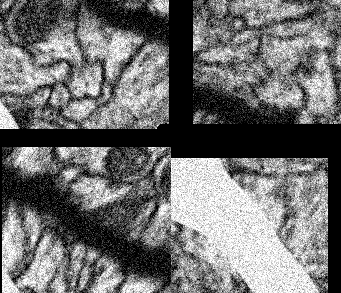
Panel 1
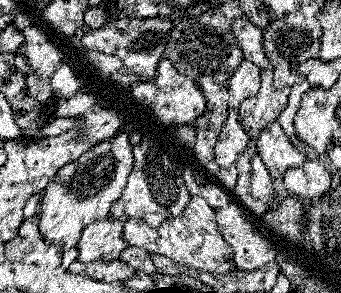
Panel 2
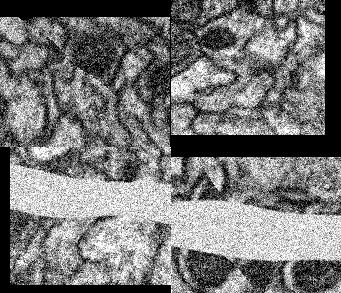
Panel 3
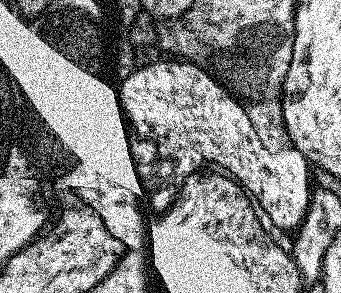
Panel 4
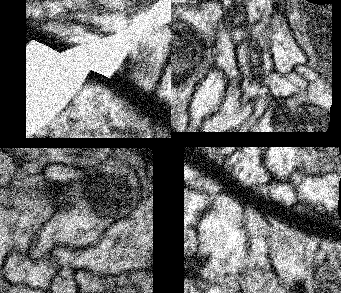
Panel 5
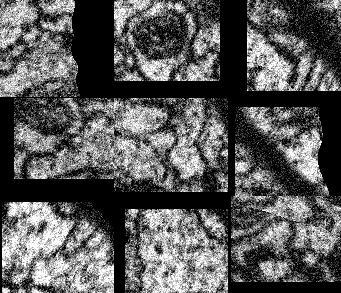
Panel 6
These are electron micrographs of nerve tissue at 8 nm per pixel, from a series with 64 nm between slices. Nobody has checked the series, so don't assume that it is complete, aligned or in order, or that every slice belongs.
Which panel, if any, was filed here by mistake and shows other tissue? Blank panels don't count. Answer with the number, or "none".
4

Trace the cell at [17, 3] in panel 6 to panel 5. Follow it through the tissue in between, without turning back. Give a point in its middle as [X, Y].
[285, 51]

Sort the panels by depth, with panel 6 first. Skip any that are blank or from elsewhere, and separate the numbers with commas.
6, 3, 2, 1, 5

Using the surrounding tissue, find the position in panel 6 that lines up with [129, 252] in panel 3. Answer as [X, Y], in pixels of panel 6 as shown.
[11, 253]

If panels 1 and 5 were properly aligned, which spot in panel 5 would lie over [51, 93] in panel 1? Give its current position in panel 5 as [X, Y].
[74, 279]

